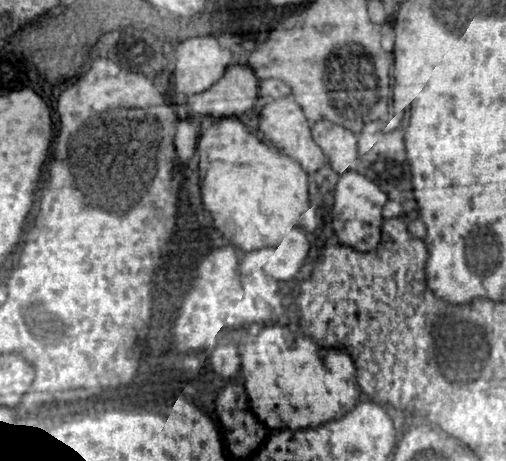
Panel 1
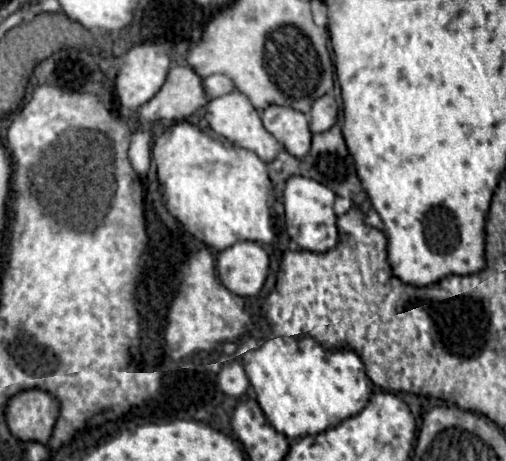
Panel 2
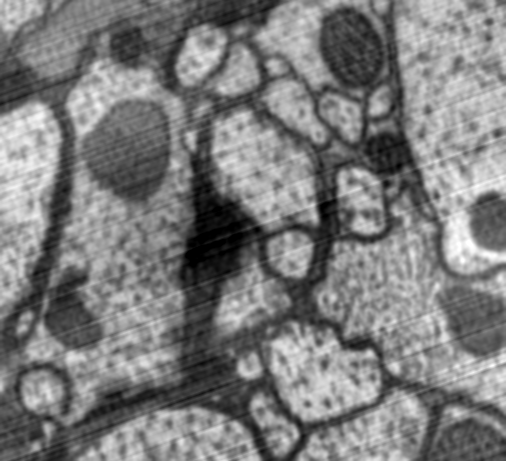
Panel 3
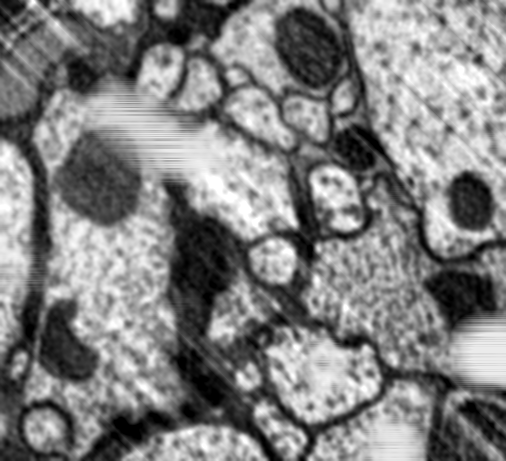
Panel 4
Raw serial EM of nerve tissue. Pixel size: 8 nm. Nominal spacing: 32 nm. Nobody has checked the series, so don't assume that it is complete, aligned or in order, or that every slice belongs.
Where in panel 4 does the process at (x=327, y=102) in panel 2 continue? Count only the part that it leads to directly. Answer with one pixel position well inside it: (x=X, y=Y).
(x=343, y=99)

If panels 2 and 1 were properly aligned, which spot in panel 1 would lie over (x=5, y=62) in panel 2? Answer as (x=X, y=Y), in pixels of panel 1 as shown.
(x=71, y=27)

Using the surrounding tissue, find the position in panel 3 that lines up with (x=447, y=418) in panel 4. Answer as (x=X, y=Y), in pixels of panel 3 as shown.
(x=441, y=433)

